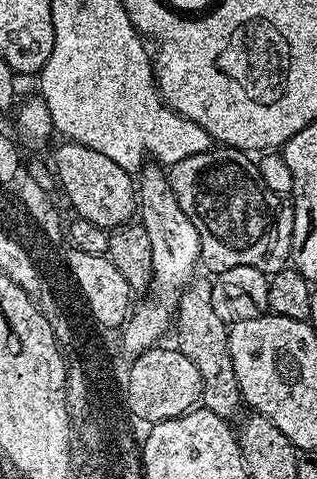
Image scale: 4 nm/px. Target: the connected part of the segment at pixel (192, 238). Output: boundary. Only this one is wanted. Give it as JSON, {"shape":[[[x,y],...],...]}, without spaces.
{"shape":[[[146,165],[139,174],[139,221],[147,228],[147,240],[151,240],[153,269],[149,275],[149,289],[144,291],[142,297],[145,299],[138,306],[136,303],[132,307],[120,331],[122,340],[134,342],[138,351],[158,345],[164,339],[161,337],[164,336],[165,329],[168,326],[170,329],[174,321],[175,311],[181,299],[181,291],[194,277],[193,265],[195,267],[198,265],[201,256],[199,232],[195,232],[195,224],[187,220],[187,212],[179,208],[179,200],[175,200],[168,173],[152,165]]]}

